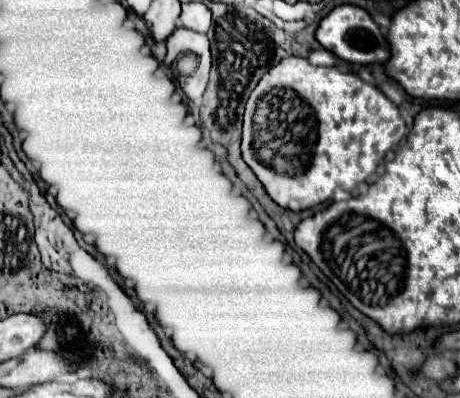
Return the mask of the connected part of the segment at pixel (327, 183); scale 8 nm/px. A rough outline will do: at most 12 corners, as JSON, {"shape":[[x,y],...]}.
{"shape":[[286,57],[242,157],[284,209],[366,181],[406,135],[378,87]]}

